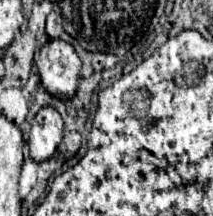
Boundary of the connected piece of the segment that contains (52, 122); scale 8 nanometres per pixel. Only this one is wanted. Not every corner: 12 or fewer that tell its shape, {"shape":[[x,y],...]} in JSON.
{"shape":[[42,107],[30,129],[28,151],[46,161],[62,141],[64,121]]}

